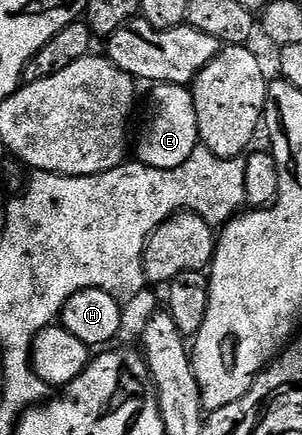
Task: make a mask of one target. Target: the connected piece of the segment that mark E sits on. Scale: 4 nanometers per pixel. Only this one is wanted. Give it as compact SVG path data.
M157 84L152 93L152 118L140 137L140 142L135 142L135 156L144 165L155 169L173 169L182 167L190 155L200 145L200 132L198 131L198 115L194 111L192 91L186 85L161 85Z

